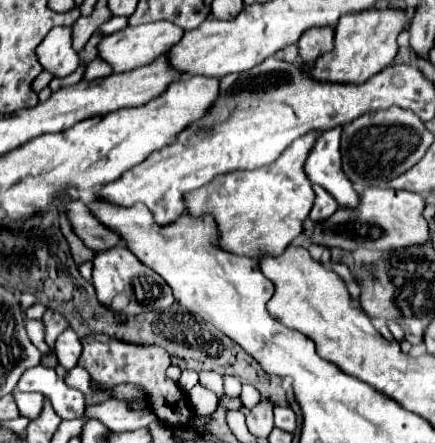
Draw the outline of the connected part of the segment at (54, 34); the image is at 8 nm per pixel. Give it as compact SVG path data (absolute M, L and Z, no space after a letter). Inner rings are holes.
M55 27L37 47L37 59L41 67L55 77L67 77L79 67L77 51L71 45L71 29Z

